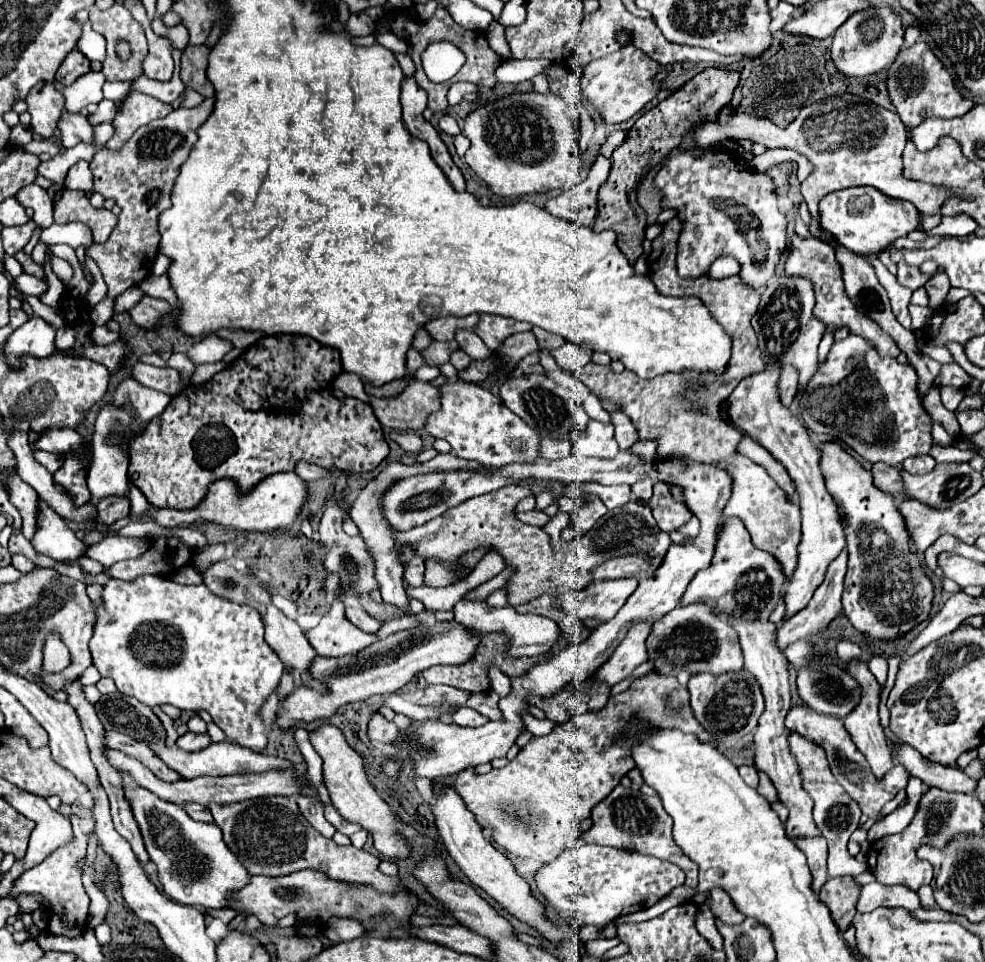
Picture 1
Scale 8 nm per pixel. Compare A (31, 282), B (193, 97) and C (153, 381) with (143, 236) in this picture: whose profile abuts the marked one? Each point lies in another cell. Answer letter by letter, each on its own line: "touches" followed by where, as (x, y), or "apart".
A: apart
B: touches (193, 106)
C: apart

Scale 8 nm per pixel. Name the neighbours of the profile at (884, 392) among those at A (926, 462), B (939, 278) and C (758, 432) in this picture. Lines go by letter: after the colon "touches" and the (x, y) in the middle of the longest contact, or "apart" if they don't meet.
A: touches (914, 456)
B: apart
C: touches (802, 421)

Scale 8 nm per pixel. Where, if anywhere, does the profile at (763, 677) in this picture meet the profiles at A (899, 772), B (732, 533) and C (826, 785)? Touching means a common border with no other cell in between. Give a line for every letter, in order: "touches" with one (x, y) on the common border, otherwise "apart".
A: touches (784, 721)
B: touches (747, 619)
C: touches (801, 785)

